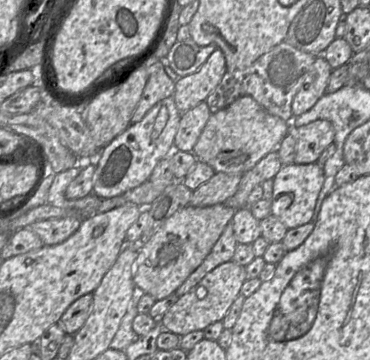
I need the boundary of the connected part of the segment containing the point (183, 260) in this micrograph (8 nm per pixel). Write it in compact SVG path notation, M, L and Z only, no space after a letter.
M230 203L207 207L188 205L169 217L150 240L138 251L133 282L155 301L174 293L203 262L236 209Z

